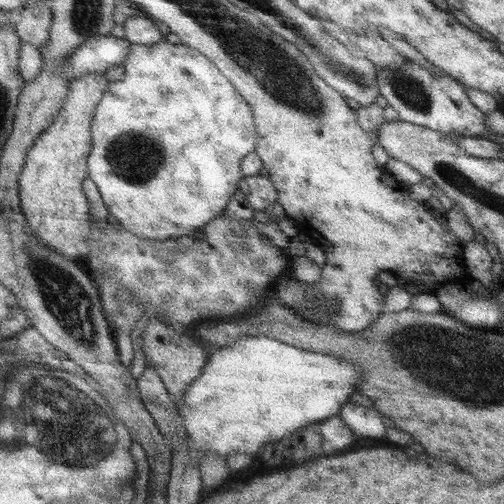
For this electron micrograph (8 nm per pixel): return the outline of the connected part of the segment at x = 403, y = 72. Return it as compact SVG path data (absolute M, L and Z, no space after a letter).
M407 58L398 68L377 69L376 80L383 103L398 111L400 120L446 133L459 132L463 136L490 136L495 134L485 125L486 112L476 108L465 91L465 85L448 74L434 74Z

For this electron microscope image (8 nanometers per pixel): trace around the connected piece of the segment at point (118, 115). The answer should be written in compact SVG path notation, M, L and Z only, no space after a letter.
M162 40L151 45L130 44L130 51L123 66L125 68L124 77L119 81L107 83L91 122L93 150L88 155L88 174L96 183L112 216L116 217L120 225L127 231L133 232L138 238L166 240L190 235L222 214L231 196L239 189L240 181L244 177L241 171L242 160L247 154L255 151L259 141L252 107L207 56L184 43L171 44L168 40Z

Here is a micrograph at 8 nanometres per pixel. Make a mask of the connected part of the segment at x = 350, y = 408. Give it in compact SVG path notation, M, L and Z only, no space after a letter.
M346 403L341 406L340 418L358 438L381 439L386 435L383 414L375 406Z

